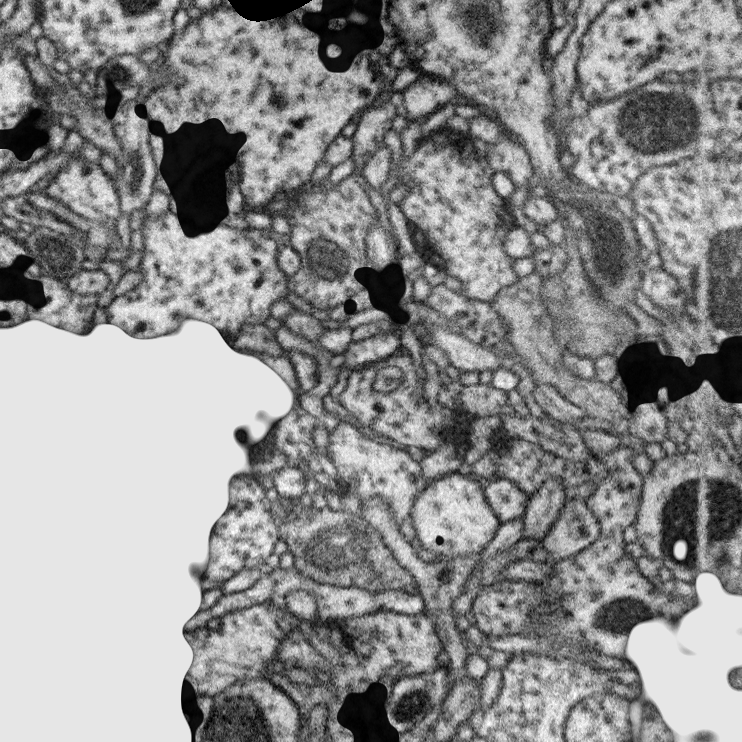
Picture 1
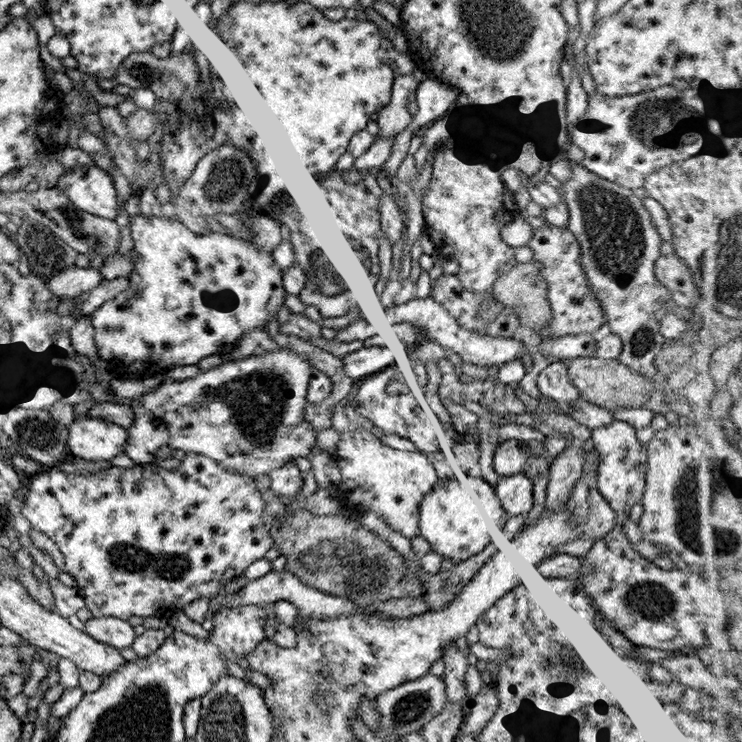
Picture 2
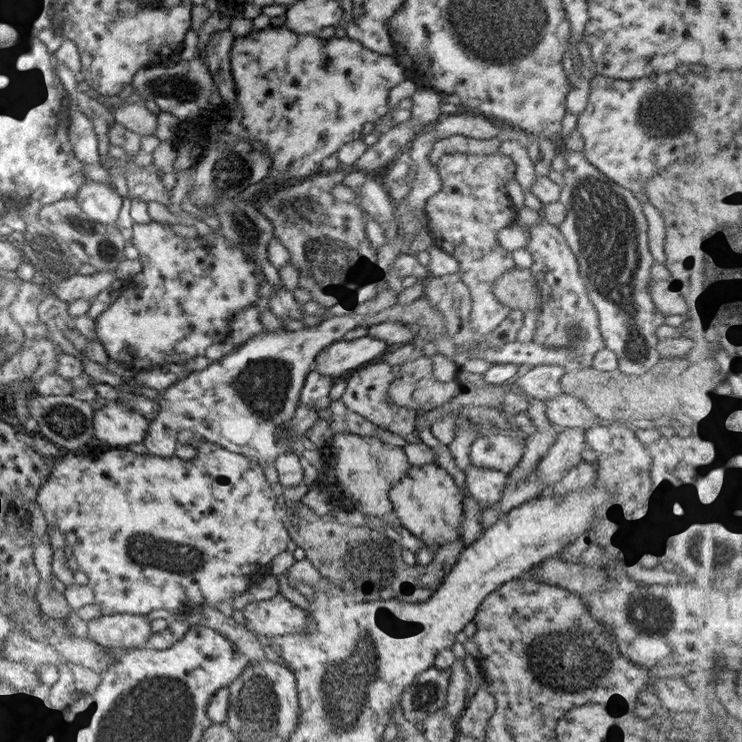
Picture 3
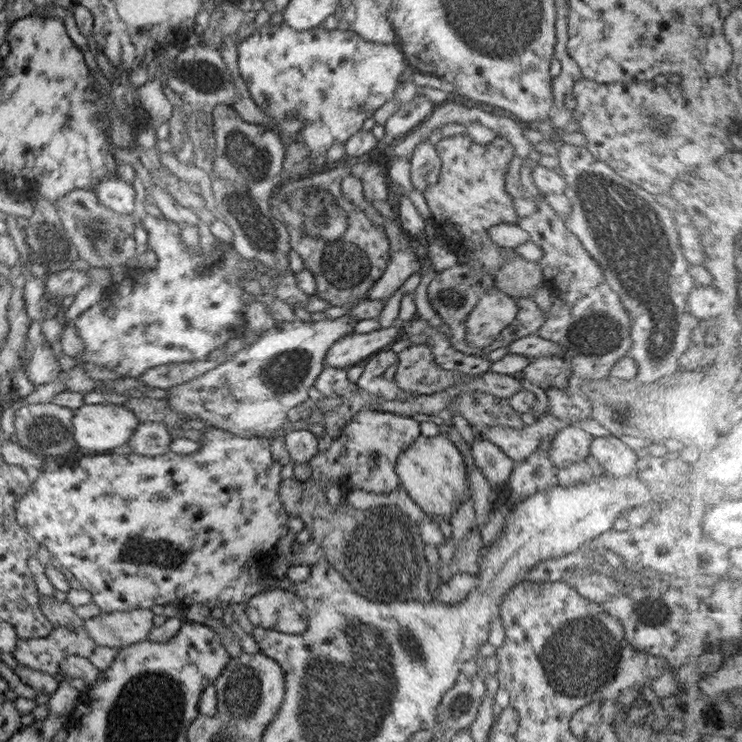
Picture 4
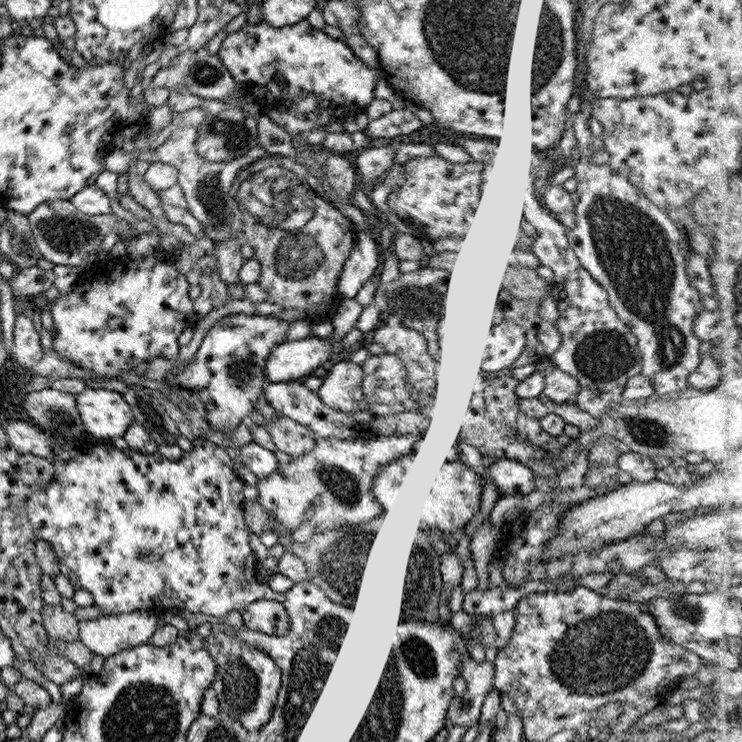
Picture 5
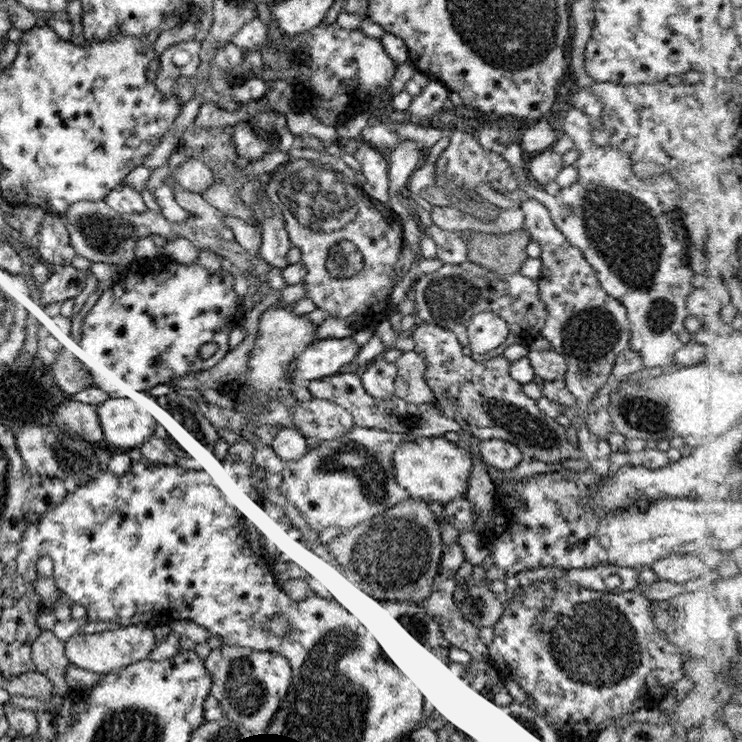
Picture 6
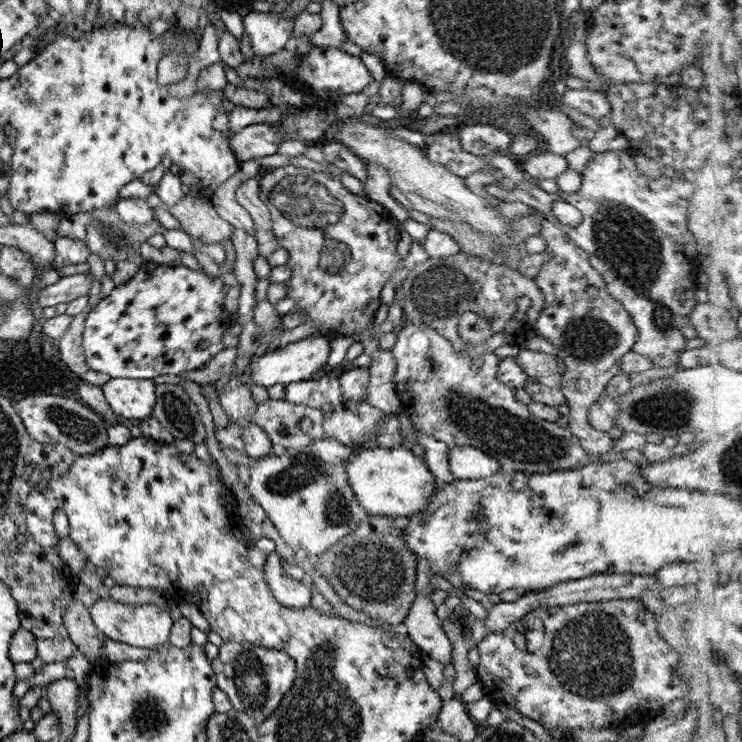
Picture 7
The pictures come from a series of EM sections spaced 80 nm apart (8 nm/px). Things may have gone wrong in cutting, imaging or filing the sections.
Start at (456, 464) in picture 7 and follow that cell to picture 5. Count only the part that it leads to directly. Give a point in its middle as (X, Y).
(513, 478)

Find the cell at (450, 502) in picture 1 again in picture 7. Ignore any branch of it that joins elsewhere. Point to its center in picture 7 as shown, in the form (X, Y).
(392, 484)

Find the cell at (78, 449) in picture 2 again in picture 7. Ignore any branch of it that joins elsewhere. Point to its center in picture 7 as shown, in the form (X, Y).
(129, 397)

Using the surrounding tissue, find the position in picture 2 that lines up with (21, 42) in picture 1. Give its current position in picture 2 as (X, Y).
(27, 39)

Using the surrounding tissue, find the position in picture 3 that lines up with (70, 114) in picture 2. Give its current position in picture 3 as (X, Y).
(74, 126)

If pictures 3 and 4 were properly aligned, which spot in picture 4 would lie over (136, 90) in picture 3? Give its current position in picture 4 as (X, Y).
(146, 71)

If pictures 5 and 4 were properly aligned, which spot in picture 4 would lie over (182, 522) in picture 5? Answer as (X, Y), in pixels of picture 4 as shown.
(196, 515)

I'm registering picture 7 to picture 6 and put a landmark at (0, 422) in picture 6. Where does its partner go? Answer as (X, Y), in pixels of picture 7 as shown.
(3, 395)

